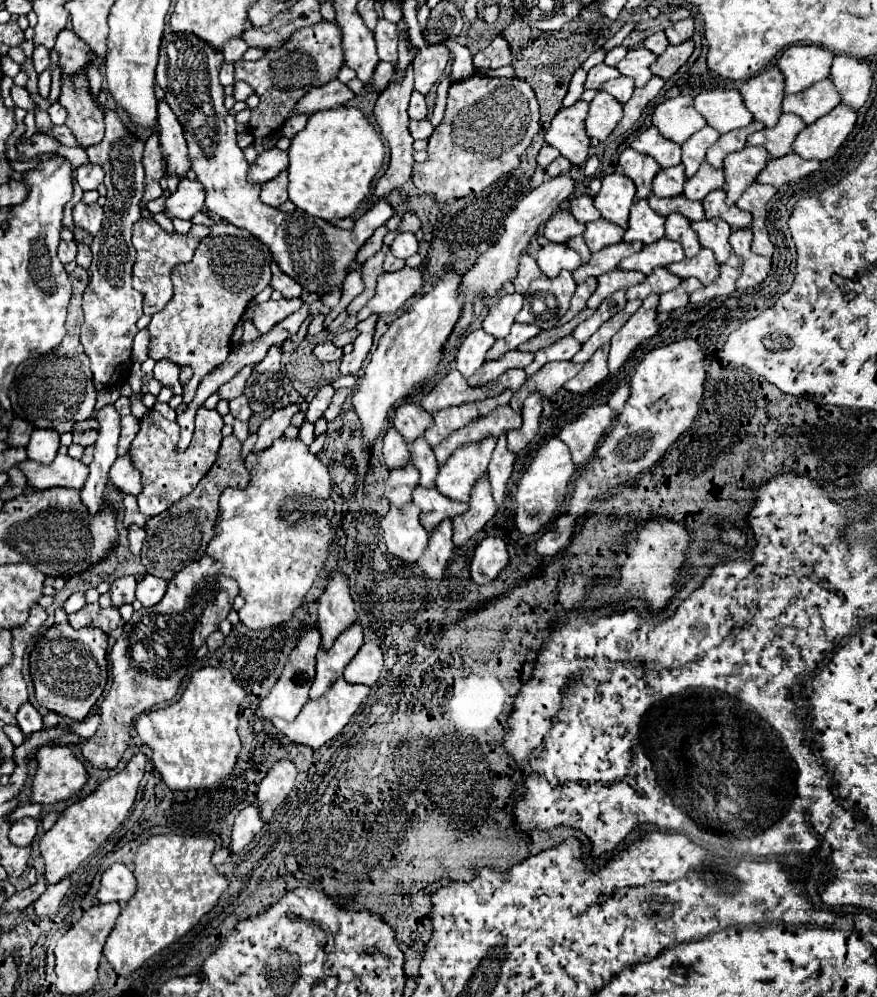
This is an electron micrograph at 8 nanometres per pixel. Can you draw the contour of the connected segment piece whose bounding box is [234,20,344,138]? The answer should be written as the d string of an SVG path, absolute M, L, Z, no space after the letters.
M320 22L296 30L282 48L266 50L266 54L256 62L234 62L234 76L254 88L260 96L260 104L250 116L250 134L254 138L264 138L278 132L284 120L294 112L298 100L310 92L314 86L322 86L338 76L344 64L342 56L342 30L336 22Z

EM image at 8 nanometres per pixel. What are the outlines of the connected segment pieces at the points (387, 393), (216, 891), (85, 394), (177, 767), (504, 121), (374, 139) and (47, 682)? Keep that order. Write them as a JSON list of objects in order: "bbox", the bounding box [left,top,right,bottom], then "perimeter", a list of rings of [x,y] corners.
[{"bbox":[352,270,462,450],"perimeter":[[[444,270],[438,276],[436,286],[414,300],[412,306],[402,316],[398,316],[380,338],[378,348],[372,352],[364,376],[360,378],[352,398],[356,414],[364,428],[366,450],[370,450],[374,440],[378,438],[386,422],[386,414],[394,406],[394,402],[408,396],[420,382],[436,376],[442,358],[442,346],[462,312],[462,302],[458,300],[462,294],[460,286],[462,276],[456,270]]]},{"bbox":[104,834,228,976],"perimeter":[[[184,834],[150,836],[138,846],[138,854],[134,858],[138,888],[126,908],[122,908],[104,944],[104,956],[120,976],[130,976],[130,972],[150,960],[154,952],[160,952],[184,936],[206,912],[214,908],[220,894],[228,888],[226,876],[218,874],[210,862],[214,848],[216,842],[210,836]]]},{"bbox":[8,268,96,434],"perimeter":[[[76,268],[70,274],[72,282],[72,300],[68,304],[66,318],[66,336],[58,348],[42,354],[40,358],[26,360],[16,370],[16,378],[8,390],[14,416],[28,420],[36,428],[52,428],[58,434],[72,432],[74,426],[82,420],[90,420],[96,404],[96,388],[90,372],[90,360],[80,344],[80,326],[82,326],[82,294],[88,286],[88,272]]]},{"bbox":[134,666,244,790],"perimeter":[[[208,666],[192,674],[176,704],[146,712],[136,720],[134,728],[138,736],[152,748],[154,768],[172,790],[208,788],[232,772],[240,752],[236,726],[244,696],[244,688],[234,680],[230,670],[222,666]]]},{"bbox":[412,74,540,202],"perimeter":[[[474,74],[462,82],[452,84],[448,92],[444,120],[428,140],[428,148],[426,148],[428,160],[414,164],[412,184],[420,192],[432,194],[436,202],[450,202],[480,192],[482,188],[494,184],[494,180],[498,180],[502,174],[518,168],[518,160],[522,152],[526,150],[526,146],[530,146],[532,136],[540,128],[538,118],[540,114],[538,114],[538,102],[534,90],[530,88],[530,84],[518,78],[486,78]]]},{"bbox":[288,106,384,220],"perimeter":[[[338,106],[334,110],[322,110],[314,112],[308,118],[308,124],[304,130],[300,130],[288,148],[288,194],[290,200],[304,210],[310,216],[322,218],[322,220],[334,220],[334,218],[348,218],[356,212],[358,204],[368,196],[370,182],[376,176],[376,172],[382,166],[384,158],[384,144],[374,130],[374,126],[366,120],[366,116],[358,108],[346,108]]]},{"bbox":[30,622,108,720],"perimeter":[[[68,622],[50,626],[30,652],[30,676],[34,682],[36,700],[42,708],[84,720],[104,692],[108,682],[108,636],[98,628],[72,628]]]}]

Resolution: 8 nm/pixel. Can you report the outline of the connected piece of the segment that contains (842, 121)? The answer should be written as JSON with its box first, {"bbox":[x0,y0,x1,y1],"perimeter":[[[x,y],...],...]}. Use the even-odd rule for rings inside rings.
{"bbox":[794,104,856,160],"perimeter":[[[838,104],[830,114],[806,126],[794,140],[794,152],[802,158],[828,160],[832,158],[856,124],[856,110]]]}

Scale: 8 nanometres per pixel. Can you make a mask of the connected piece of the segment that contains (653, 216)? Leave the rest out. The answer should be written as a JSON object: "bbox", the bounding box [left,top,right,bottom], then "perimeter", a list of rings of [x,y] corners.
{"bbox":[624,200,664,244],"perimeter":[[[638,200],[630,208],[630,222],[624,234],[626,242],[640,240],[644,244],[652,244],[664,236],[664,218],[658,216],[650,206],[648,200]]]}

